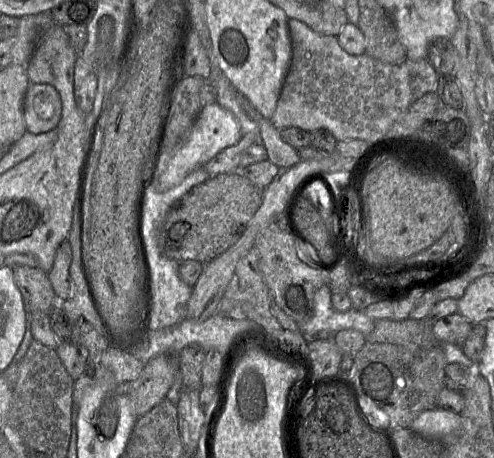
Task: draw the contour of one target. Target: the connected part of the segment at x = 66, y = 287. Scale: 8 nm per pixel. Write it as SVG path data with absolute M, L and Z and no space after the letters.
M65 240L57 249L53 266L47 273L58 301L68 299L72 291L72 278L70 276L72 258L71 244Z

